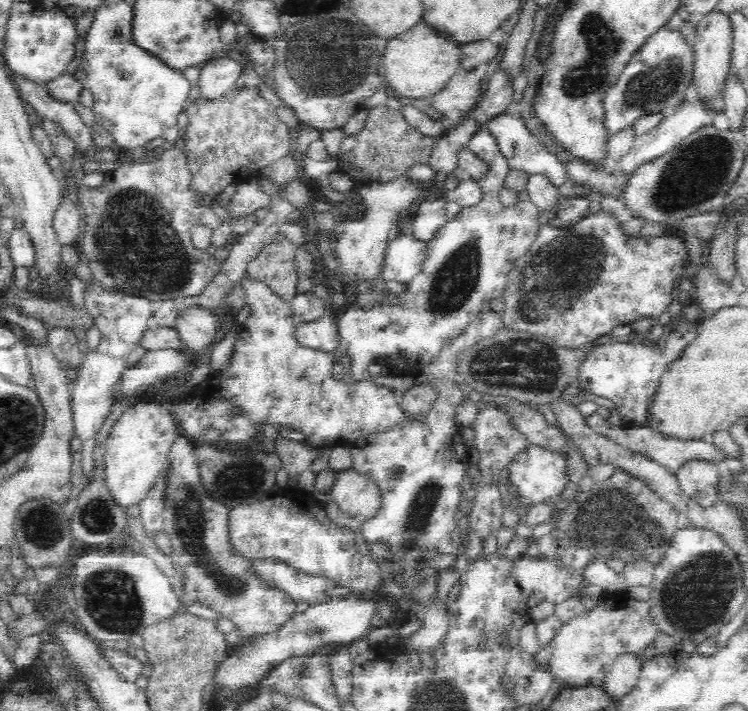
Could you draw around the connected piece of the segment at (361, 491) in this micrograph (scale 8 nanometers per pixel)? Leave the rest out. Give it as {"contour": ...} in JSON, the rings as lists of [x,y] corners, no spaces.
{"contour":[[[353,470],[337,475],[330,495],[348,517],[366,523],[381,510],[379,487],[368,477]]]}

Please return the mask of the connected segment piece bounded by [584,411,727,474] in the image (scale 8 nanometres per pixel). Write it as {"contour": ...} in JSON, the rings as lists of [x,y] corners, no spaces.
{"contour":[[[602,411],[594,412],[590,416],[584,418],[586,425],[592,430],[599,432],[606,438],[612,439],[614,442],[619,443],[620,446],[628,448],[634,454],[644,454],[650,460],[657,462],[660,466],[666,468],[669,472],[676,474],[682,465],[692,461],[706,461],[716,463],[721,467],[722,460],[727,458],[711,439],[696,439],[696,440],[678,440],[670,438],[666,435],[656,432],[648,426],[626,428],[623,424],[620,426],[610,426],[606,421],[606,414]]]}

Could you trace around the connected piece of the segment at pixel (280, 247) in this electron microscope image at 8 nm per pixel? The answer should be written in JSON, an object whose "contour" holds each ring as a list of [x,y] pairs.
{"contour":[[[276,236],[276,240],[267,244],[258,256],[248,263],[245,272],[247,280],[266,284],[274,294],[280,295],[280,298],[290,302],[298,294],[296,285],[299,275],[294,265],[294,252],[296,252],[296,245],[294,243],[288,239]]]}

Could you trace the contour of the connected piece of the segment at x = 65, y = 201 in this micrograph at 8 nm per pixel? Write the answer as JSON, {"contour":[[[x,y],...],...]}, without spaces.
{"contour":[[[64,196],[54,211],[52,227],[56,231],[58,242],[62,246],[77,246],[82,234],[78,204]]]}

